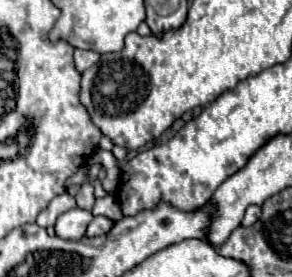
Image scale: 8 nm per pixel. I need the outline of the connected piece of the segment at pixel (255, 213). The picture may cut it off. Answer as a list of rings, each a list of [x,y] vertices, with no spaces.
[[[248,206],[246,208],[246,214],[244,214],[244,218],[242,218],[242,224],[240,226],[244,226],[244,228],[248,228],[248,226],[252,226],[258,218],[260,218],[260,214],[262,214],[262,208],[260,206]]]

